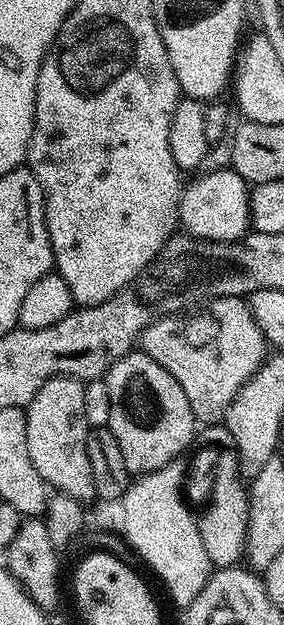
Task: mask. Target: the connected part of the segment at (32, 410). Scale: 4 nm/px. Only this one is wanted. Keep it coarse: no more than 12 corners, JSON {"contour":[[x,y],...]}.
{"contour":[[54,374],[24,407],[45,485],[97,498],[85,382]]}

